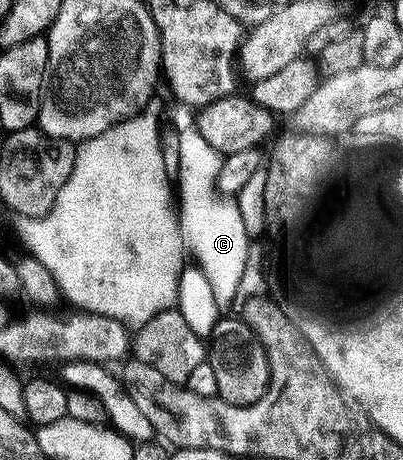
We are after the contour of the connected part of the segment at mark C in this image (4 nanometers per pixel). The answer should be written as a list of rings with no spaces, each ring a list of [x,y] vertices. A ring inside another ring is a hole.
[[[193,129],[193,159],[183,166],[183,181],[177,184],[177,191],[185,206],[186,216],[195,219],[193,248],[197,256],[196,263],[201,267],[214,291],[218,311],[232,309],[235,291],[245,269],[248,246],[251,237],[246,232],[243,218],[240,217],[236,201],[216,195],[216,180],[221,169],[222,155],[207,140]]]

